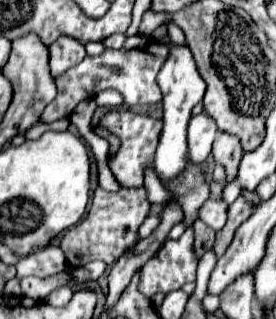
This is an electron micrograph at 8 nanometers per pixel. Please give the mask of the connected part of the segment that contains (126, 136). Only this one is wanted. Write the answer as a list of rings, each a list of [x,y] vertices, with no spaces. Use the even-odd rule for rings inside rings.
[[[111,110],[101,118],[99,126],[105,126],[109,132],[121,138],[119,152],[109,160],[109,168],[117,178],[117,182],[121,182],[123,186],[141,186],[143,168],[147,164],[153,164],[153,150],[157,148],[157,138],[161,134],[161,120],[149,118],[145,114],[133,114],[129,110]]]

